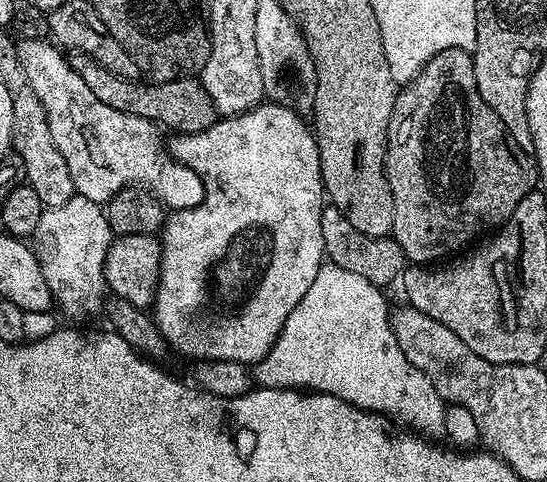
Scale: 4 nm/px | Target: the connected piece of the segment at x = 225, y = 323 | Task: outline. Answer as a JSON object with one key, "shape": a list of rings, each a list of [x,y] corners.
{"shape":[[[263,103],[247,113],[235,117],[215,120],[212,127],[199,133],[180,133],[171,136],[168,141],[168,152],[180,163],[184,163],[200,179],[206,188],[206,194],[201,205],[195,209],[179,209],[171,212],[165,218],[160,230],[162,242],[162,262],[160,263],[160,279],[158,293],[154,296],[152,316],[155,325],[162,332],[165,344],[170,345],[178,353],[186,357],[194,357],[198,361],[241,361],[256,363],[268,355],[268,351],[276,343],[288,315],[304,299],[308,287],[312,287],[312,279],[316,279],[316,271],[324,263],[322,236],[320,235],[320,215],[324,208],[324,190],[322,188],[322,172],[320,171],[320,151],[318,140],[314,137],[314,130],[309,124],[302,121],[293,108],[284,103]]]}

